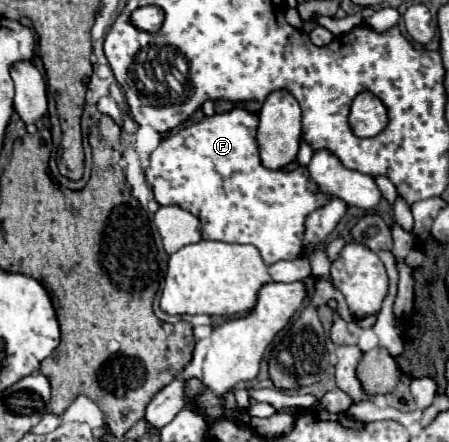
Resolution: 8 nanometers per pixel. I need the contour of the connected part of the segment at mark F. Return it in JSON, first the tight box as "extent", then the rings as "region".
{"extent":[144,107,332,265],"region":[[[242,107],[214,113],[166,135],[150,155],[144,173],[156,203],[160,207],[178,205],[196,215],[206,241],[254,245],[264,263],[272,265],[302,255],[306,217],[332,197],[318,189],[302,165],[292,171],[266,169],[260,161],[256,129],[258,115]]]}

